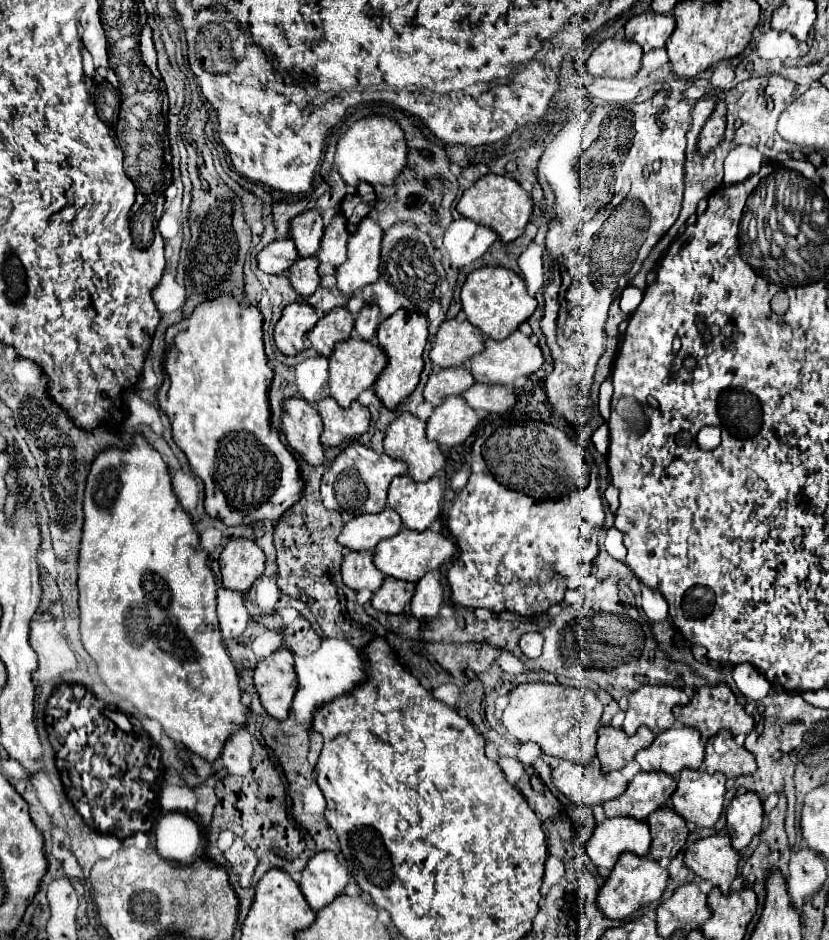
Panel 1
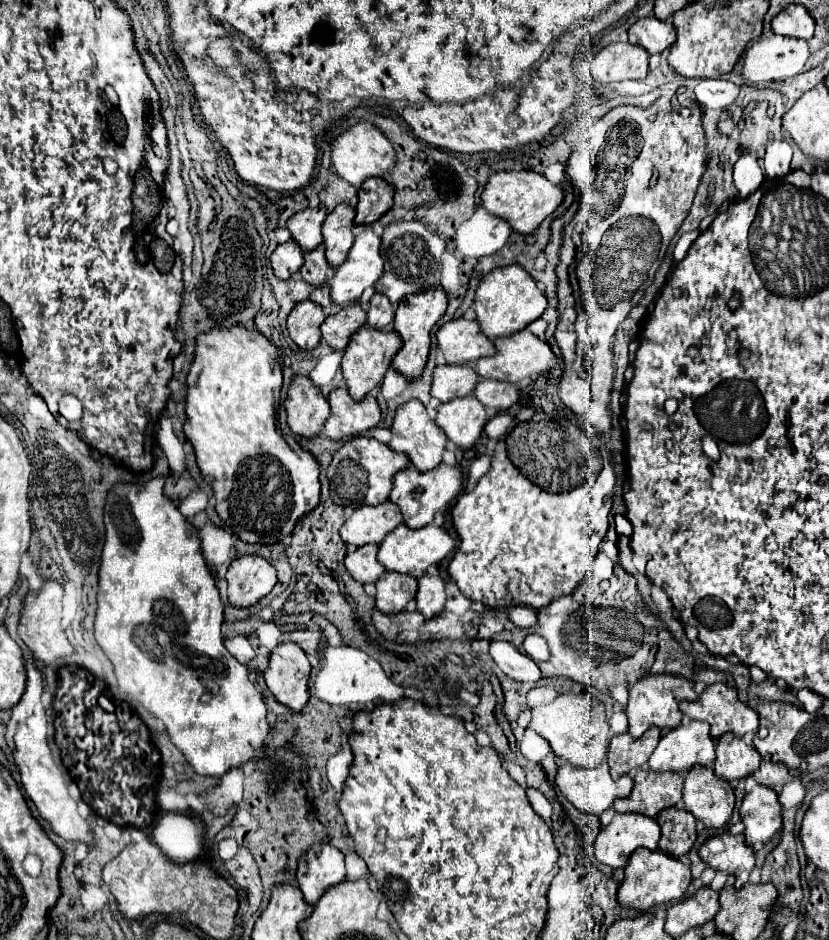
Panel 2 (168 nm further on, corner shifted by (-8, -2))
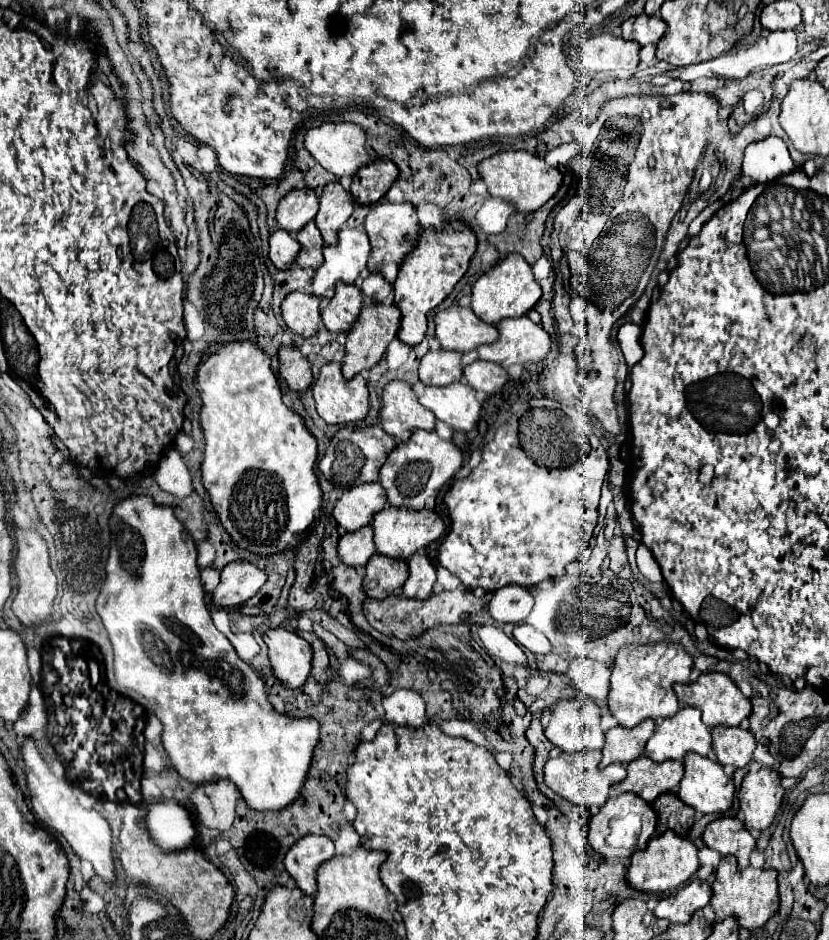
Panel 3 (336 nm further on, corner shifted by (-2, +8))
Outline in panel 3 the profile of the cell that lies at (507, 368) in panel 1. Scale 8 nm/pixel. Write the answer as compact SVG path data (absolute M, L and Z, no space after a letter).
M526 315L518 319L502 319L496 325L500 337L496 343L480 345L478 357L508 369L516 363L542 361L550 351L550 335Z

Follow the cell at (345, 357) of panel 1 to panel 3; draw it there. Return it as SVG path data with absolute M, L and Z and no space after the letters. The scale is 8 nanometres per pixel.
M370 303L364 305L356 323L346 335L346 355L342 363L342 373L346 379L352 379L354 375L372 369L386 353L388 343L398 335L400 331L400 311L396 305L384 305L384 303Z

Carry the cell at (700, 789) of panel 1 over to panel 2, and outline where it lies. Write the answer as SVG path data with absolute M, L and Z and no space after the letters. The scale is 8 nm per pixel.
M694 765L694 769L690 769L684 781L684 807L706 827L714 827L714 829L724 827L734 811L734 789L726 779L716 777L710 767Z

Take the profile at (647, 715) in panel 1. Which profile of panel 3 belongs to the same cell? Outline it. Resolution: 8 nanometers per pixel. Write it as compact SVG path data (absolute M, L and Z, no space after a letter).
M656 643L642 647L622 647L612 667L612 689L608 695L608 707L622 727L634 727L642 719L666 719L678 711L678 699L672 691L674 683L688 681L692 659L678 643Z

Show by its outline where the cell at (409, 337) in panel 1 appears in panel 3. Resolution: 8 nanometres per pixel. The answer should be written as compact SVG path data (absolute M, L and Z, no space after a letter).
M458 221L446 223L444 231L440 233L424 229L422 241L418 241L418 247L410 253L410 259L402 263L402 271L394 281L394 305L402 311L402 327L398 331L398 339L402 343L414 347L424 339L426 313L452 293L454 285L466 273L468 261L472 259L474 251L476 251L474 233Z

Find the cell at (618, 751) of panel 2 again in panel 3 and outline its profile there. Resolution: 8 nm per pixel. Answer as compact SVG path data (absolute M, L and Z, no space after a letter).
M644 719L632 729L626 727L612 727L606 731L604 747L602 747L602 761L600 767L608 767L610 763L630 763L644 753L644 745L654 733L654 719Z

